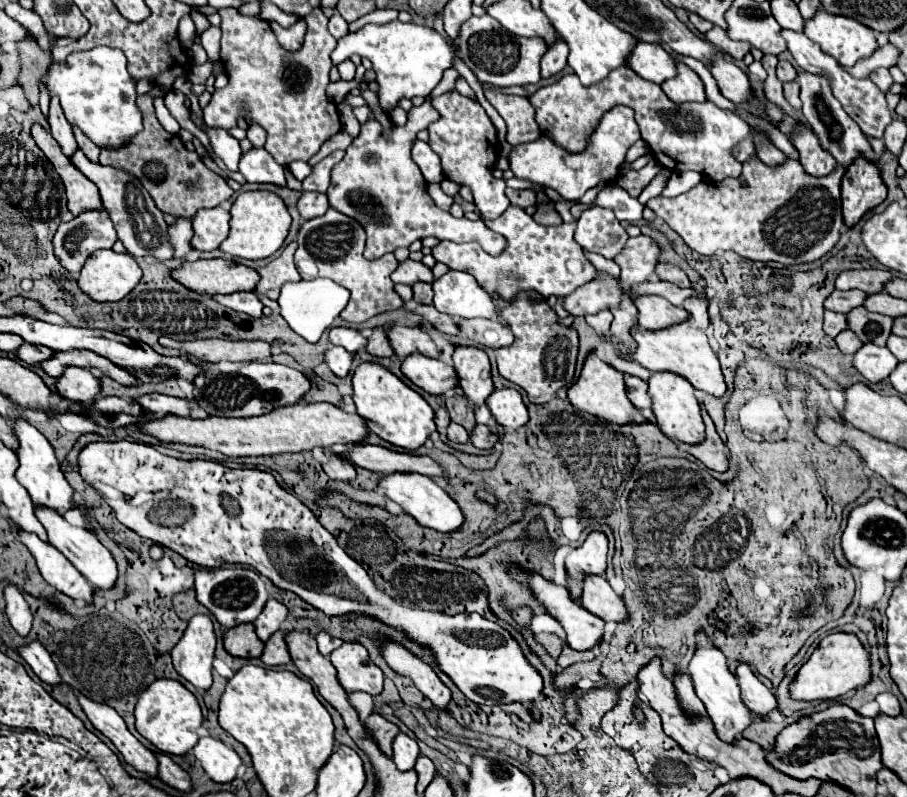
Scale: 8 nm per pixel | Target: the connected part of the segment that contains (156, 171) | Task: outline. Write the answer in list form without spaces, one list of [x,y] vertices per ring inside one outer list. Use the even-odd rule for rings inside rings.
[[[150,94],[138,96],[136,104],[144,116],[144,130],[132,136],[132,140],[128,140],[124,148],[114,148],[114,150],[104,148],[100,152],[100,164],[118,166],[138,176],[142,186],[154,198],[156,206],[172,216],[194,216],[200,208],[214,208],[226,202],[234,194],[234,190],[226,184],[222,176],[206,168],[196,152],[186,150],[176,134],[168,134],[162,128],[162,124],[154,114],[152,102],[154,98]],[[188,180],[196,180],[196,188],[188,188]]]

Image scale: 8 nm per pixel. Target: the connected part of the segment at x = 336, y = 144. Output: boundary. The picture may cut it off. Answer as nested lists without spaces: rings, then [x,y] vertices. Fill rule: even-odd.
[[[340,130],[336,136],[332,136],[332,138],[320,148],[318,154],[314,154],[314,156],[310,158],[310,164],[314,166],[314,164],[318,164],[322,158],[326,158],[332,150],[346,150],[350,144],[352,144],[352,136],[350,136],[346,130]]]

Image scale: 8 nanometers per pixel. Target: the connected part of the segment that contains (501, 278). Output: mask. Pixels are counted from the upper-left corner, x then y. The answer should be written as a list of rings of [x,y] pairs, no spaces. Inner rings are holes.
[[[508,206],[500,218],[488,222],[488,228],[506,236],[508,240],[508,246],[500,256],[494,258],[486,254],[476,242],[456,244],[448,240],[432,248],[432,256],[452,270],[464,270],[472,274],[490,296],[496,290],[504,300],[510,300],[518,290],[536,290],[544,298],[548,298],[550,294],[568,296],[578,286],[596,278],[596,268],[584,258],[580,244],[576,244],[574,240],[576,223],[542,226],[536,224],[532,216],[524,212],[524,208]]]

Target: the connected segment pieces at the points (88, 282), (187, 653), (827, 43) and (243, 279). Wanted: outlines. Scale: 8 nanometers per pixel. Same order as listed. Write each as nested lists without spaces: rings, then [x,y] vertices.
[[[98,250],[92,254],[78,278],[78,286],[98,302],[122,300],[142,278],[142,270],[134,256],[124,252]]]
[[[196,614],[188,622],[184,636],[172,648],[172,662],[176,672],[192,682],[198,690],[206,690],[212,684],[212,658],[216,648],[216,636],[210,616]]]
[[[824,6],[804,22],[804,34],[812,42],[820,44],[820,48],[842,66],[854,66],[860,58],[870,56],[878,46],[872,28],[864,28],[864,24],[848,16],[832,16],[824,12]]]
[[[224,258],[184,262],[180,268],[172,270],[172,276],[186,288],[206,294],[256,290],[256,284],[260,280],[260,274],[254,268]]]

